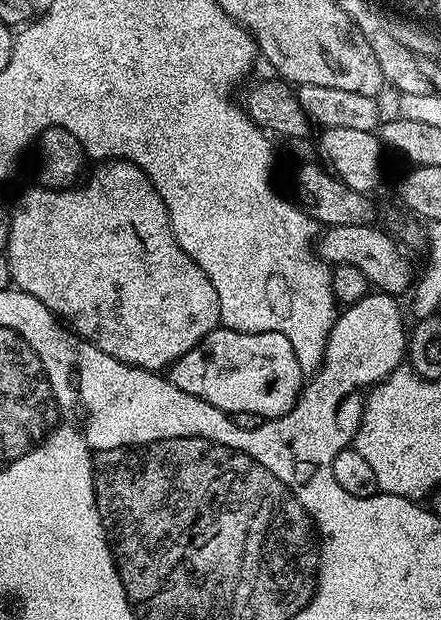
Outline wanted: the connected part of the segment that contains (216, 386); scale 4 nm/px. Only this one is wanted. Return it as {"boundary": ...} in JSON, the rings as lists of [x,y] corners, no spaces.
{"boundary":[[[217,328],[196,345],[190,352],[167,367],[166,377],[182,392],[190,392],[190,396],[198,396],[198,400],[206,400],[214,408],[223,410],[231,416],[234,412],[258,412],[266,420],[280,418],[294,408],[300,398],[301,389],[306,381],[306,372],[298,364],[298,356],[294,356],[294,348],[290,340],[282,336],[282,332],[238,332]]]}

